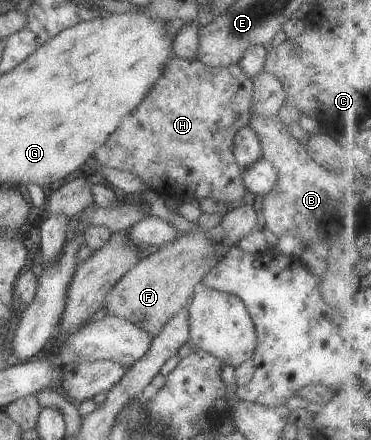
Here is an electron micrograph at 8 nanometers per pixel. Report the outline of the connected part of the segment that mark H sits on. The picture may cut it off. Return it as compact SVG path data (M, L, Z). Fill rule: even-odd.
M174 55L164 64L160 78L156 80L156 83L149 89L149 92L144 98L142 98L140 104L136 106L136 109L134 109L133 112L130 112L127 116L122 118L120 125L118 125L116 130L109 135L109 138L104 142L104 145L101 145L100 148L93 153L93 158L95 159L95 162L98 162L98 165L101 165L102 167L127 171L128 173L135 175L147 185L147 188L150 188L150 190L155 193L176 195L180 199L186 198L196 201L202 198L208 198L233 207L247 192L246 188L243 186L243 181L241 180L241 170L232 158L233 137L238 129L249 127L252 94L253 82L247 78L246 74L244 74L238 66L232 64L228 67L208 67L201 64L197 59L188 61L177 58Z

